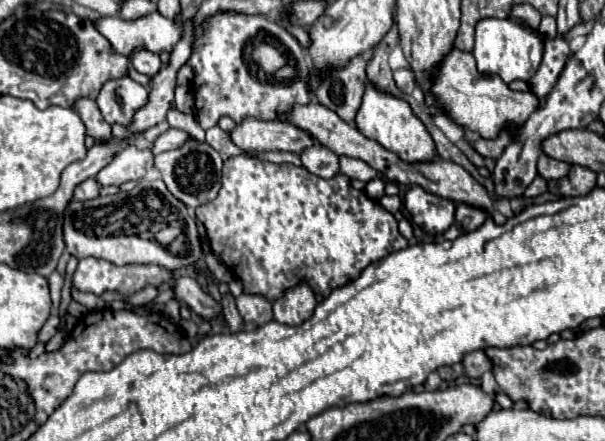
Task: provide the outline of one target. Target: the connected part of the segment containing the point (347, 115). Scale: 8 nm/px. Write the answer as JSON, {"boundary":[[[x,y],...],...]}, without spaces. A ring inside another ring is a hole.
{"boundary":[[[354,57],[348,67],[332,71],[326,75],[320,85],[314,89],[318,101],[332,109],[346,123],[354,125],[356,111],[360,109],[362,95],[366,87],[366,61],[362,57]]]}

